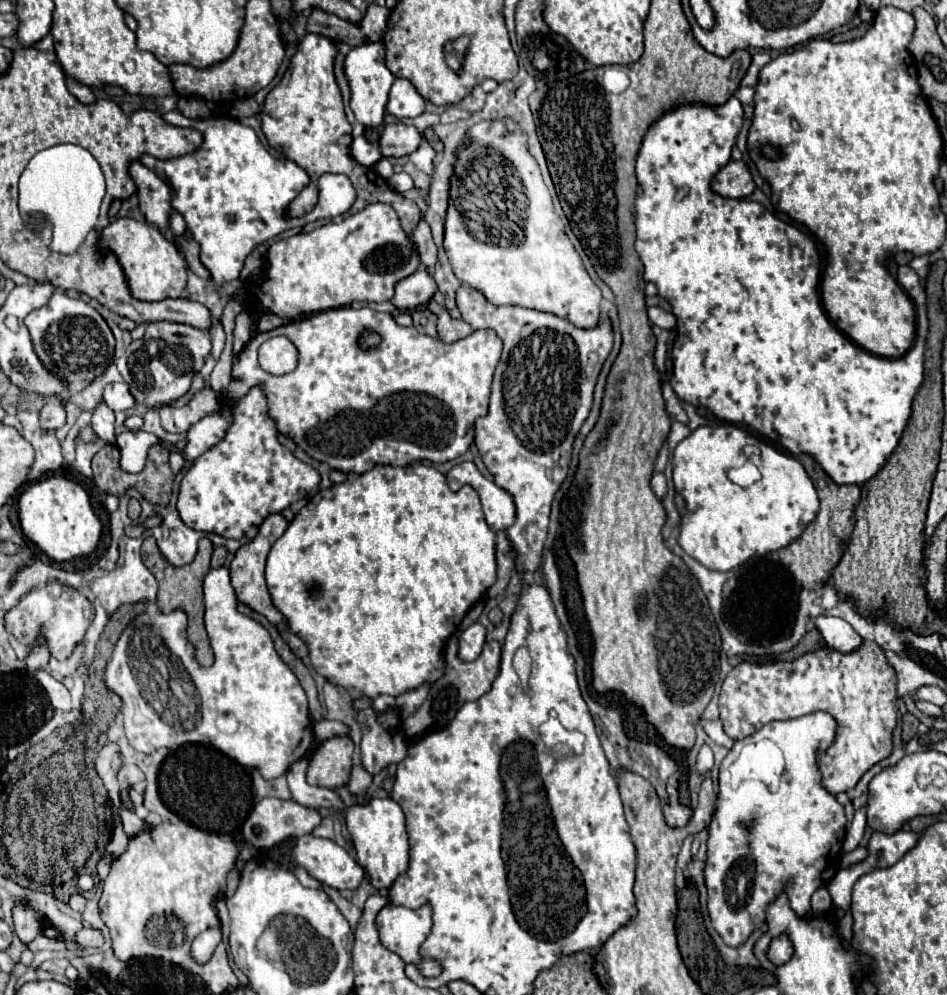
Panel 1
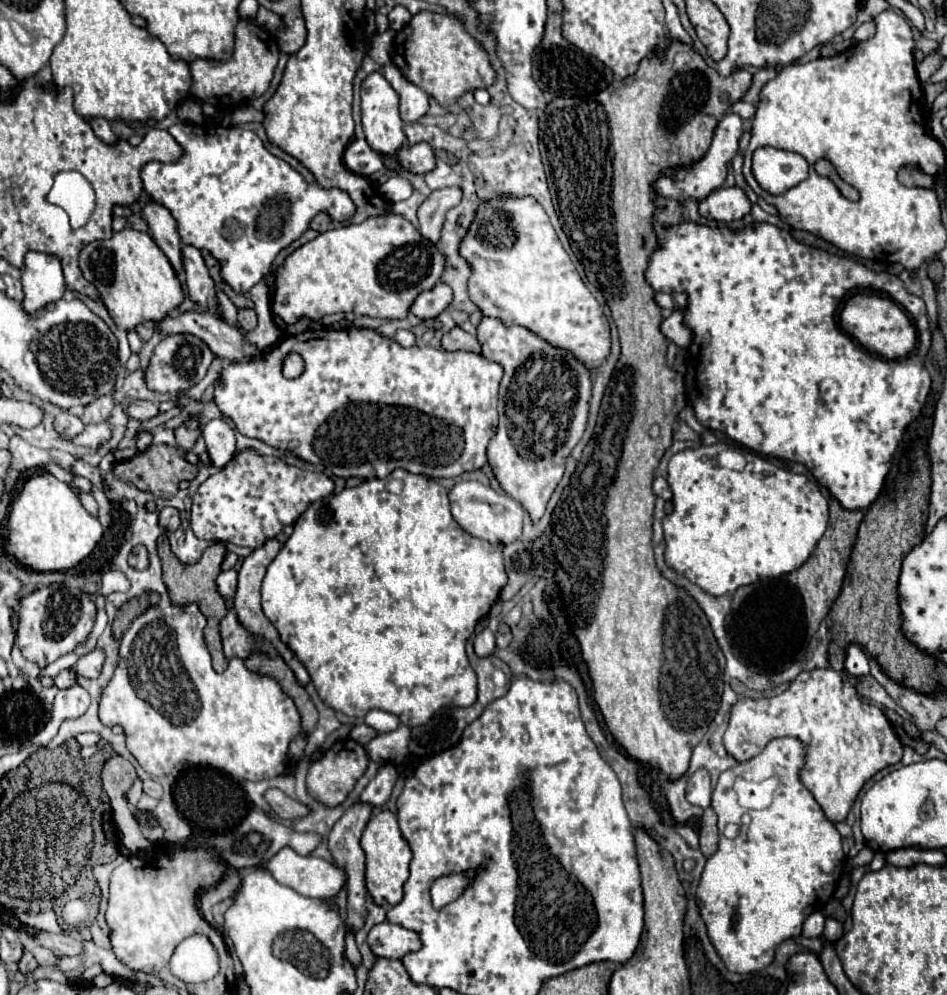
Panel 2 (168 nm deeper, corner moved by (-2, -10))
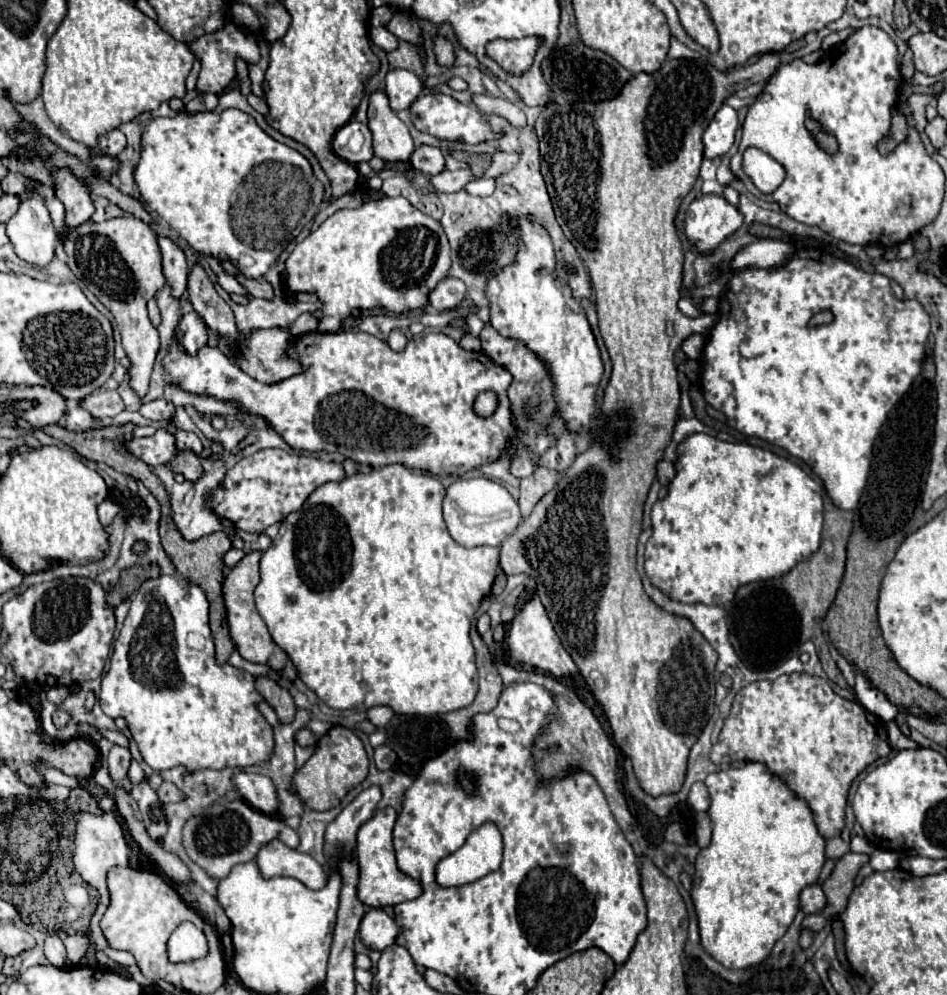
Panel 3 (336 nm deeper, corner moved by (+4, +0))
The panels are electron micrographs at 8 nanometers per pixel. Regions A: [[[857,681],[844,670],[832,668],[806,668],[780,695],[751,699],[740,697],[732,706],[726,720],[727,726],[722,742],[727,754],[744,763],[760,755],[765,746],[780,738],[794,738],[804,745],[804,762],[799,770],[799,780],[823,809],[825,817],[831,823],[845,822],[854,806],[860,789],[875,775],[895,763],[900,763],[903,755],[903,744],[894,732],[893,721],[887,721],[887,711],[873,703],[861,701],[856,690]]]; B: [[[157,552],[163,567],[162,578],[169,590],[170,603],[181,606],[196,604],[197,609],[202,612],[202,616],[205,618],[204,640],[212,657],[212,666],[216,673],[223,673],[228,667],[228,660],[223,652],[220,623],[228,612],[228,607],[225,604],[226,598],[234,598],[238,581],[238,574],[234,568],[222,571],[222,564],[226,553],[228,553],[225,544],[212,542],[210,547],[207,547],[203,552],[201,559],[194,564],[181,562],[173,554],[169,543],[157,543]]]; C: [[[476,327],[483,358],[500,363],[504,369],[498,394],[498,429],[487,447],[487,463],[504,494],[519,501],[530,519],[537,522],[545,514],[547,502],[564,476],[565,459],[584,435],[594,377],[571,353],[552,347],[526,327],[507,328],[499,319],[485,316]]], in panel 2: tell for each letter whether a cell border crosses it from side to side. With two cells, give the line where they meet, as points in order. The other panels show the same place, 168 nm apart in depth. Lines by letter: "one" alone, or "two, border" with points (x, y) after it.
A: one
B: two, border (221, 569), (215, 581), (218, 591), (225, 598)
C: one

